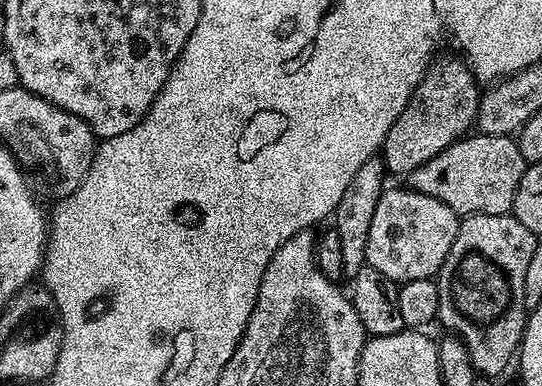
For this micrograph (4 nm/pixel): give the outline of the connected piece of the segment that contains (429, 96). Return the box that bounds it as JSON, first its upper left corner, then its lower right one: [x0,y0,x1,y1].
[380,56,480,176]

